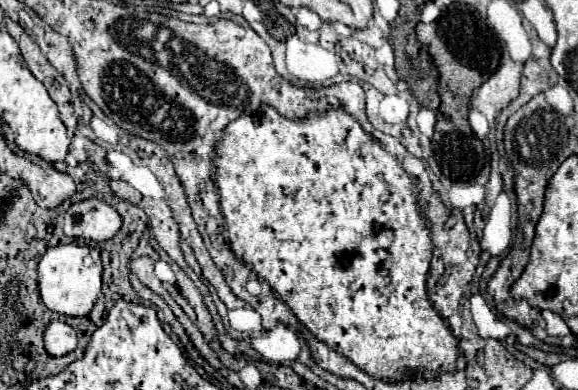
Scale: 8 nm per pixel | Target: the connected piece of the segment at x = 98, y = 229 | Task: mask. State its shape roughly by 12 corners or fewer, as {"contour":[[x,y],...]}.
{"contour":[[89,198],[65,212],[69,238],[109,240],[121,216]]}

